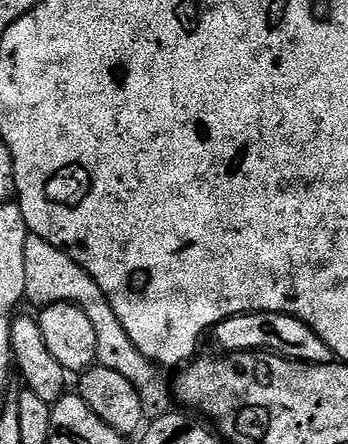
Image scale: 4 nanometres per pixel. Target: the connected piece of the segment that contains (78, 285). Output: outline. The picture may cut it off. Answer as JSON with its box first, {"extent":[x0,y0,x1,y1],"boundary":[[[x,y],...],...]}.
{"extent":[26,236,174,419],"boundary":[[[29,236],[26,240],[26,299],[33,302],[36,308],[54,306],[60,303],[82,308],[86,316],[90,316],[90,324],[94,324],[94,336],[96,337],[96,362],[99,365],[117,370],[126,380],[136,385],[138,400],[142,400],[142,412],[145,419],[161,418],[174,410],[174,390],[163,378],[161,367],[151,362],[126,336],[126,328],[114,316],[114,308],[106,300],[106,296],[94,284],[94,280],[81,266],[74,264],[66,252],[54,248],[54,244],[46,244],[46,240],[35,236]]]}

